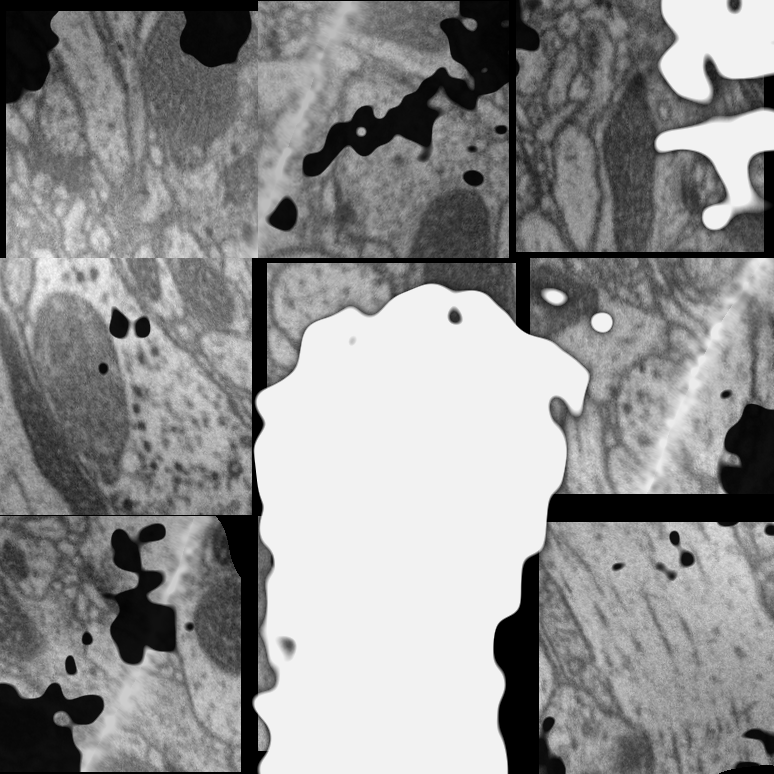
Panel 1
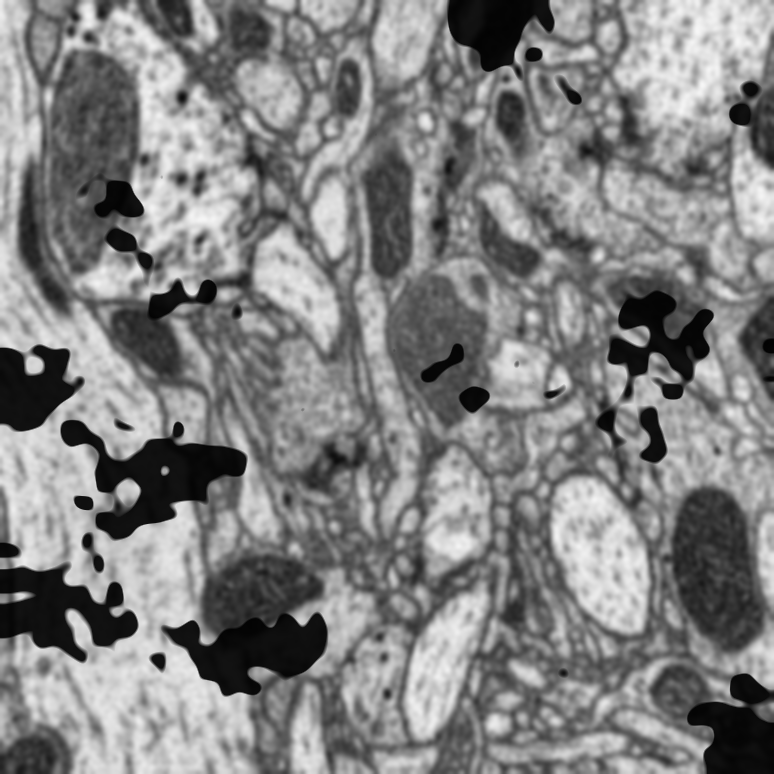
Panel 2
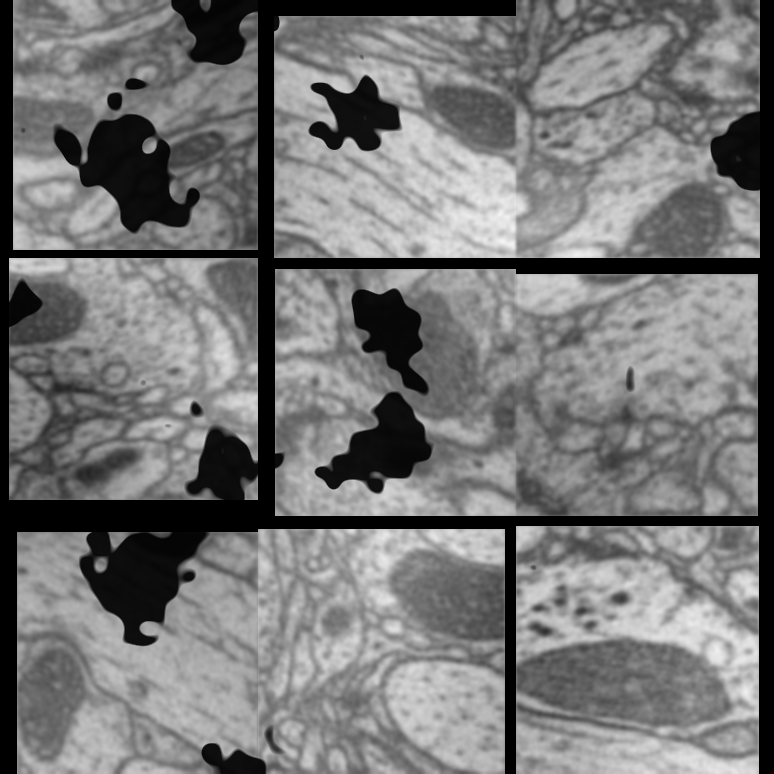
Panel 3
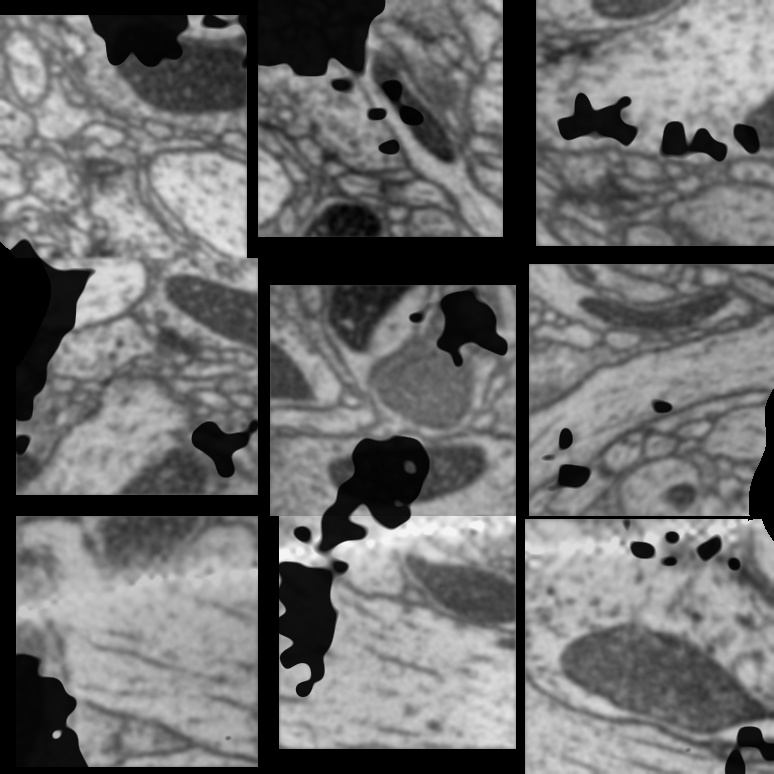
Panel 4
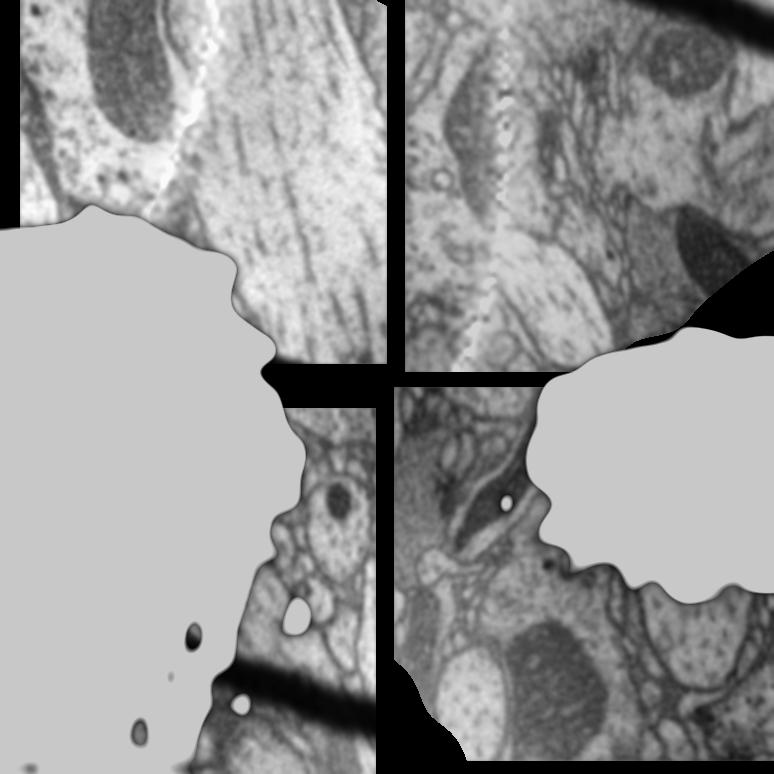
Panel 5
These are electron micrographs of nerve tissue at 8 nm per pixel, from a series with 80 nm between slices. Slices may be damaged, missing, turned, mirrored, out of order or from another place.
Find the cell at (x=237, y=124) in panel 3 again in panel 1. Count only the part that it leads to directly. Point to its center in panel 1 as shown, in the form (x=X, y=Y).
(x=597, y=55)

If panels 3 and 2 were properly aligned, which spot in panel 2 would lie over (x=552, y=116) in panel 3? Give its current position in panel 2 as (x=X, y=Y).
(x=392, y=729)

